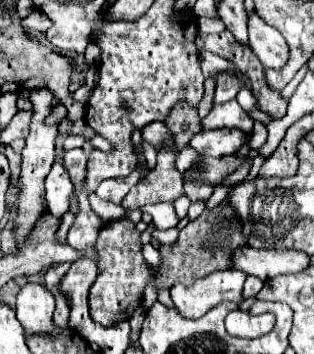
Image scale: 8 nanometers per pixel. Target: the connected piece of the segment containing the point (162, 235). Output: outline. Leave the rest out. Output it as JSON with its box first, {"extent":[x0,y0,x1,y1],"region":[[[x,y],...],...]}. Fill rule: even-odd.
{"extent":[153,227,180,246],"region":[[[174,227],[168,230],[155,230],[155,232],[153,232],[153,236],[155,236],[161,244],[169,244],[169,246],[171,246],[173,242],[177,242],[179,232],[180,231],[177,227]]]}

